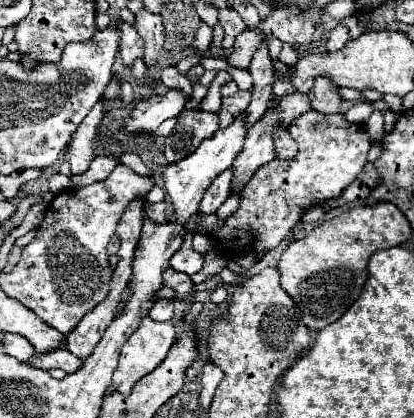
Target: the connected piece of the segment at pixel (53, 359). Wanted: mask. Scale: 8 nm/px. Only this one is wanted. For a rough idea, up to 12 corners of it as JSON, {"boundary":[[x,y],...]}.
{"boundary":[[66,348],[46,356],[36,354],[30,366],[52,370],[60,368],[74,374],[82,368],[82,360]]}

